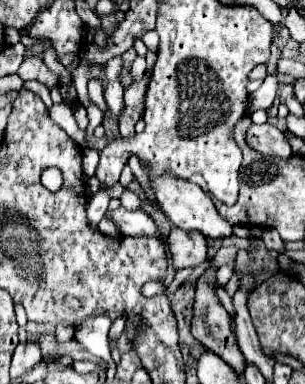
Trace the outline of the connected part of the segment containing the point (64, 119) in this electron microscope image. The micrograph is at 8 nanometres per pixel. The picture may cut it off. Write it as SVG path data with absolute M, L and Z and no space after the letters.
M66 102L60 104L52 104L52 108L48 108L48 116L54 120L56 126L60 126L74 142L82 144L82 130L78 128L76 120L74 120L74 112L72 106Z

